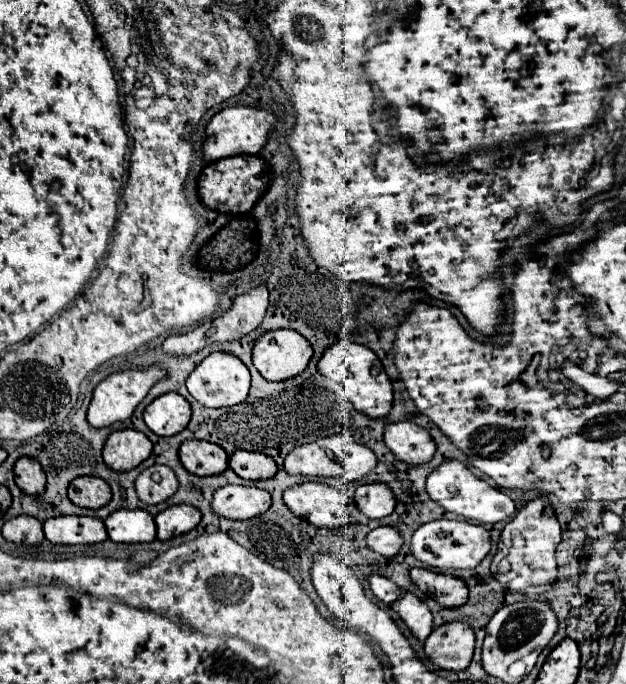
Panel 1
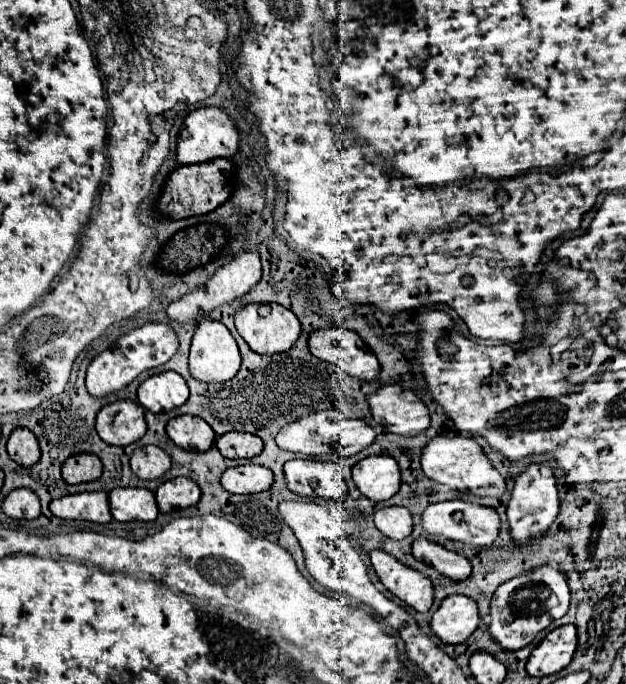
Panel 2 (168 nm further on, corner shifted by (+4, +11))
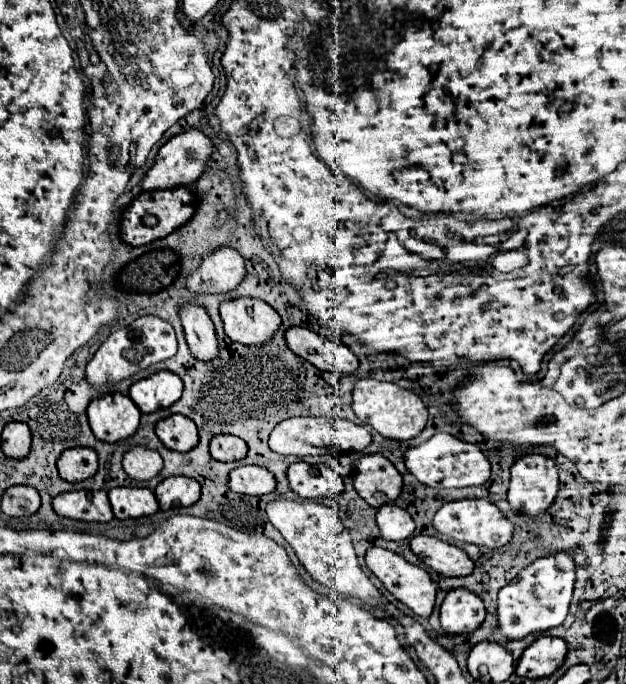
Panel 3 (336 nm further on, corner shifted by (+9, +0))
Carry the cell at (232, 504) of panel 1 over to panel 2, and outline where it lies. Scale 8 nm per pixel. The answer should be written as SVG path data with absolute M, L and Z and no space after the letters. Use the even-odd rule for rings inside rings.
M248 463L248 465L226 469L222 473L220 485L232 495L252 495L252 493L262 493L270 489L272 481L274 477L270 469Z

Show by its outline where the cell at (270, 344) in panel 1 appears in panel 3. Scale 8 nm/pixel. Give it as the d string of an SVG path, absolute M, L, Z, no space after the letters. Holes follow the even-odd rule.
M235 298L219 306L225 332L233 342L265 344L279 328L279 314L259 298Z

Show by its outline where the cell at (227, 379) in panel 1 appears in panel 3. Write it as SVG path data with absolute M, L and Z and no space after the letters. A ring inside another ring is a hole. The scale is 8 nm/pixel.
M187 302L179 306L179 318L187 336L187 344L195 358L211 360L219 354L217 336L207 310L197 302Z

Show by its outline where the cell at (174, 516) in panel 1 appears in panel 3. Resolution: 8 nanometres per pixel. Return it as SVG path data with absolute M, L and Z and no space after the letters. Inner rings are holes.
M169 476L157 484L155 496L161 510L169 510L175 506L191 506L199 500L199 482L189 476Z

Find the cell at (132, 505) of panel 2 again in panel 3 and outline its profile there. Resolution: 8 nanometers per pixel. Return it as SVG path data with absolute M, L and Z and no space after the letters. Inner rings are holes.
M119 486L119 488L109 490L109 500L113 506L115 518L119 518L119 520L149 516L159 510L155 494L149 488Z

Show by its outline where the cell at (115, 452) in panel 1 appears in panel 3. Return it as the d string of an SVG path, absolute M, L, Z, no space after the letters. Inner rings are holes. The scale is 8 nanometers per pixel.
M121 392L93 398L87 408L93 434L103 442L115 442L131 436L139 426L139 408Z

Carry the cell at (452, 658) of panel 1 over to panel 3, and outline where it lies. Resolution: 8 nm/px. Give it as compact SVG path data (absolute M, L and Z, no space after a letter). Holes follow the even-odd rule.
M465 588L449 590L441 604L441 626L449 634L471 634L485 620L485 606L479 596Z

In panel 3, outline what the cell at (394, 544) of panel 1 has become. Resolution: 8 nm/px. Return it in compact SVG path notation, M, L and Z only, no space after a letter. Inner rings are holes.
M383 504L377 510L377 526L383 534L383 538L387 540L407 540L413 530L415 530L415 522L411 518L411 514L399 506L391 504Z

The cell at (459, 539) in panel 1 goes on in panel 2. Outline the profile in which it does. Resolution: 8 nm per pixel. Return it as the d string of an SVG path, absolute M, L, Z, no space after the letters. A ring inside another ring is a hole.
M442 501L428 505L422 513L422 527L428 535L434 537L446 537L458 545L492 545L492 541L498 537L500 529L500 517L494 509L484 505L472 505L464 501Z

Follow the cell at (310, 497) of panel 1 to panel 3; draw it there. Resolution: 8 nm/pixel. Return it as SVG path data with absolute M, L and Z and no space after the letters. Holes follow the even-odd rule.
M295 462L287 470L291 490L301 498L333 498L343 492L341 476L327 464Z

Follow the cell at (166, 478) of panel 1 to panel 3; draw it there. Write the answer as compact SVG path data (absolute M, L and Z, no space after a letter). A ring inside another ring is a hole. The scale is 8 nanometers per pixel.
M133 446L123 456L123 468L135 480L149 480L161 472L163 458L159 456L157 450Z

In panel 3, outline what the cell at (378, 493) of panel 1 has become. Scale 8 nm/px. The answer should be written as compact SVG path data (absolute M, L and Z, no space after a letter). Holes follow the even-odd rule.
M381 454L361 456L353 462L353 484L355 490L373 508L393 502L401 494L401 474L397 468ZM375 494L383 494L375 498Z

